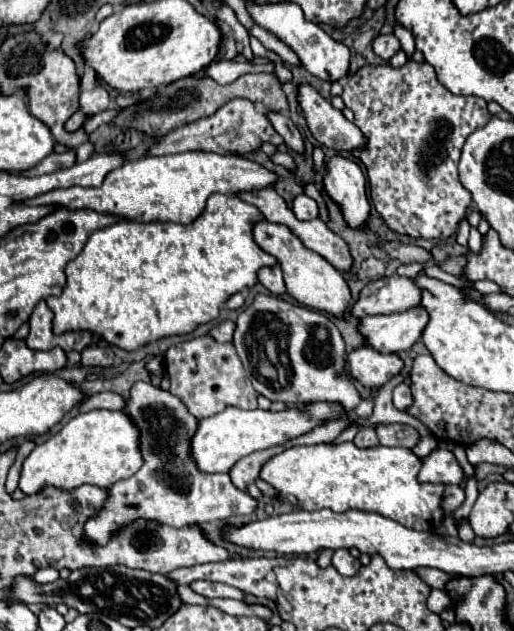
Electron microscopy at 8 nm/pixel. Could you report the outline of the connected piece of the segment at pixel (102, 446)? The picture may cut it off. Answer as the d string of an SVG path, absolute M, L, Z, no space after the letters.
M90 410L70 418L62 430L38 444L24 460L20 488L24 494L36 494L42 486L74 490L82 484L106 486L130 478L144 464L140 452L140 428L124 410Z

